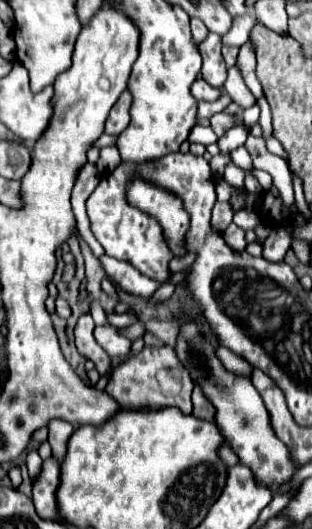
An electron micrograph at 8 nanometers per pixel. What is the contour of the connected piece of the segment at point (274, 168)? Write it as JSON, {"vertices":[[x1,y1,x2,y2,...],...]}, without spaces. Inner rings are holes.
{"vertices":[[249,136,245,146,253,158,253,166,271,174,273,186,279,190,283,204,291,206,295,202,295,198,293,198,293,184,291,184,291,172,289,172,287,162,271,152,267,152,263,138]]}

